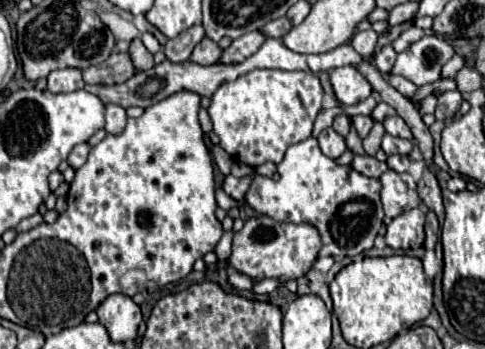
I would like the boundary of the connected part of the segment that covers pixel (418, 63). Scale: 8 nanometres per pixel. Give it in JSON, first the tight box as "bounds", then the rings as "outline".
{"bounds":[391,35,455,85],"outline":[[[425,35],[397,55],[391,75],[401,75],[415,85],[427,85],[441,77],[441,67],[453,55],[455,51],[449,41],[437,35]]]}

